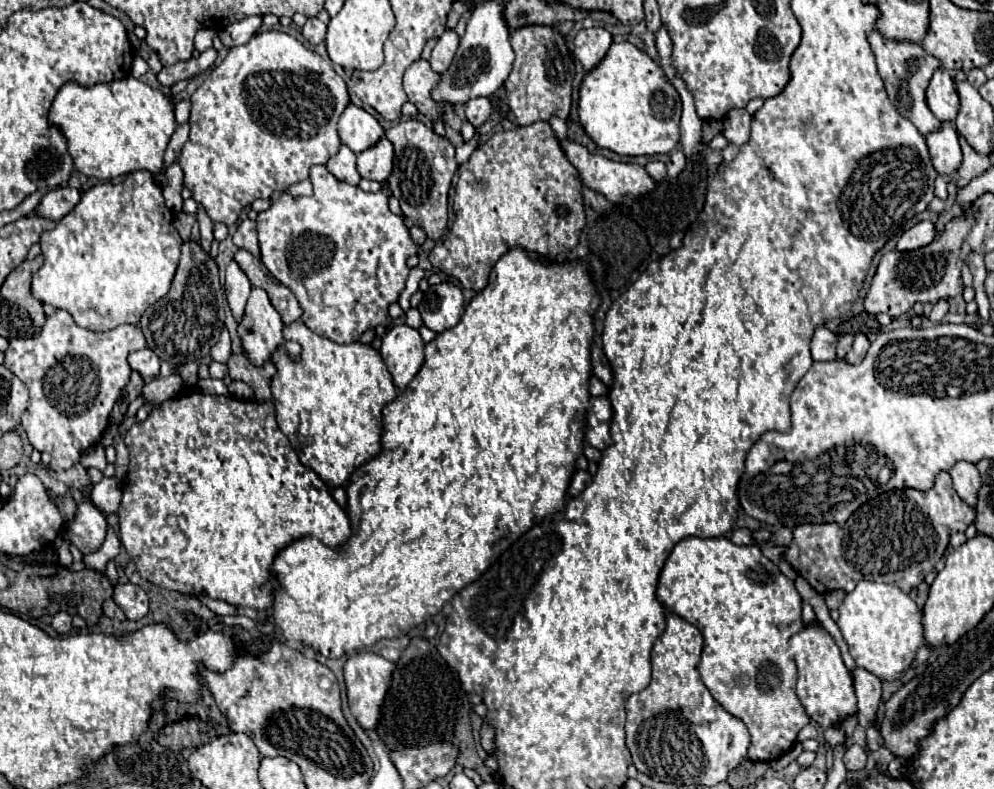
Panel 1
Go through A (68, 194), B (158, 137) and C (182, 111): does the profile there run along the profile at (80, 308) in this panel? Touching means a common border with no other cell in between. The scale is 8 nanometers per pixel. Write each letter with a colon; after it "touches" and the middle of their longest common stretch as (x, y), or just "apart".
A: touches (72, 209)
B: touches (141, 170)
C: apart

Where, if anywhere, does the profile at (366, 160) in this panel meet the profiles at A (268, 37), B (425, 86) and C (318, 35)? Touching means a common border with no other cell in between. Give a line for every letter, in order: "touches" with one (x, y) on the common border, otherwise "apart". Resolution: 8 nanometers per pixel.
A: apart
B: apart
C: apart

